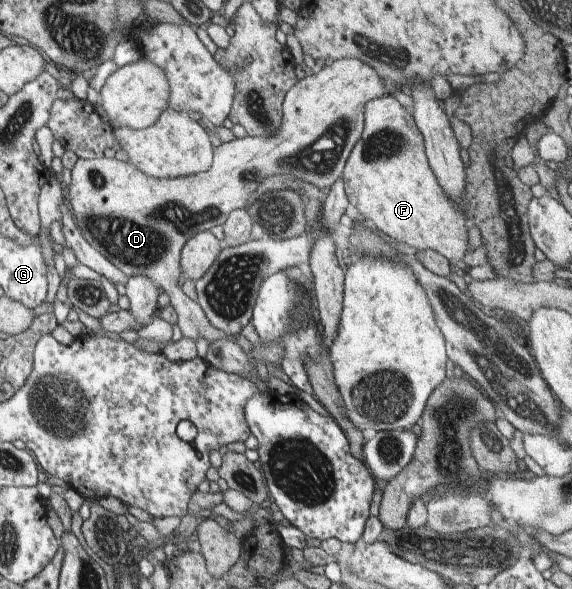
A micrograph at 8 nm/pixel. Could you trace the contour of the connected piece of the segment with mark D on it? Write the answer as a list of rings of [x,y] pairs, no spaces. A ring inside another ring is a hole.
[[[337,59],[327,63],[317,74],[299,79],[285,93],[279,131],[266,137],[248,135],[214,147],[214,157],[208,171],[186,177],[158,179],[141,172],[129,161],[110,159],[104,155],[92,159],[78,158],[65,178],[66,202],[83,238],[99,254],[103,254],[128,277],[149,277],[170,296],[170,304],[176,310],[183,337],[194,341],[206,338],[211,343],[231,338],[215,328],[199,303],[181,290],[183,274],[180,256],[185,243],[202,230],[210,231],[213,226],[223,226],[232,210],[247,208],[247,200],[253,197],[258,184],[267,176],[285,174],[305,180],[319,190],[331,188],[342,176],[346,160],[362,135],[365,105],[387,93],[383,79],[371,65],[359,59]]]

